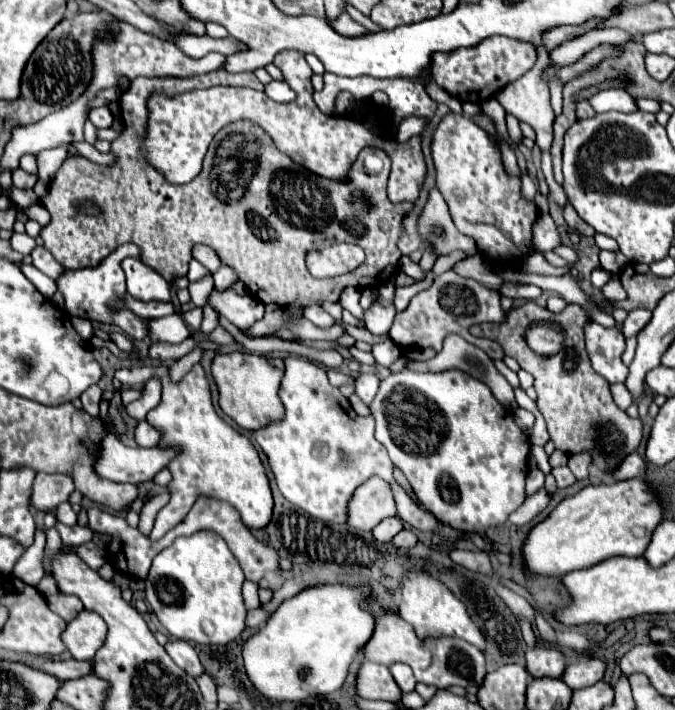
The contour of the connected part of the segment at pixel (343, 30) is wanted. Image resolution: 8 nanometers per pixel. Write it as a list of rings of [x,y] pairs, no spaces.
[[[343,10],[343,12],[339,14],[339,18],[335,18],[335,20],[327,20],[327,22],[329,22],[331,28],[333,28],[335,32],[339,32],[341,36],[355,38],[355,36],[365,36],[365,34],[369,34],[369,30],[367,30],[363,24],[355,22],[355,20],[347,14],[347,10]]]

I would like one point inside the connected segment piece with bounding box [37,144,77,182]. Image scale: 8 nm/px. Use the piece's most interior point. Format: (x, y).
(48, 161)

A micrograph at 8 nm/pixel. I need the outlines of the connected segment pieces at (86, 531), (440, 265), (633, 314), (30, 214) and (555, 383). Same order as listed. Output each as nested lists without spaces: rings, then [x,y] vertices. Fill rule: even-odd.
[[[57,521],[55,528],[58,530],[63,544],[67,545],[81,545],[91,541],[93,537],[93,533],[88,527],[81,527],[78,524],[70,527]]]
[[[456,251],[449,255],[438,257],[432,269],[434,279],[437,278],[439,274],[452,269],[456,262],[465,259],[466,257],[466,253],[462,251]]]
[[[637,308],[637,310],[631,310],[629,312],[629,316],[627,316],[627,320],[623,322],[623,334],[627,336],[627,338],[631,338],[631,336],[637,336],[641,330],[643,330],[643,326],[649,322],[649,318],[651,318],[651,312],[649,310],[645,310],[645,308]]]
[[[41,202],[31,204],[31,206],[25,210],[25,214],[27,214],[27,218],[37,220],[41,226],[47,226],[47,224],[49,224],[49,220],[51,220],[51,214],[43,208],[43,204],[41,204]]]
[[[525,302],[519,308],[511,308],[503,324],[475,324],[471,326],[471,334],[499,342],[507,356],[513,356],[523,370],[533,374],[537,408],[547,422],[547,430],[551,440],[555,442],[555,448],[563,450],[565,454],[591,450],[595,466],[603,472],[609,472],[627,454],[635,452],[635,448],[641,442],[643,424],[641,420],[627,416],[627,412],[615,404],[611,394],[611,384],[591,368],[583,344],[583,328],[589,322],[591,322],[589,312],[579,304],[569,304],[563,312],[553,314],[535,302]],[[543,320],[559,322],[567,332],[563,350],[553,356],[535,354],[525,340],[527,326]],[[573,346],[575,346],[575,358],[573,358]]]

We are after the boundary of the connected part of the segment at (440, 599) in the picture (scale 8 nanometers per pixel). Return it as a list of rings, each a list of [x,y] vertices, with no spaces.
[[[419,568],[419,572],[409,572],[407,580],[403,580],[403,602],[399,604],[399,614],[415,628],[419,636],[457,636],[485,652],[483,634],[469,618],[467,606],[457,596],[453,596],[453,592],[443,582],[435,580],[435,576],[431,576],[425,568]]]

